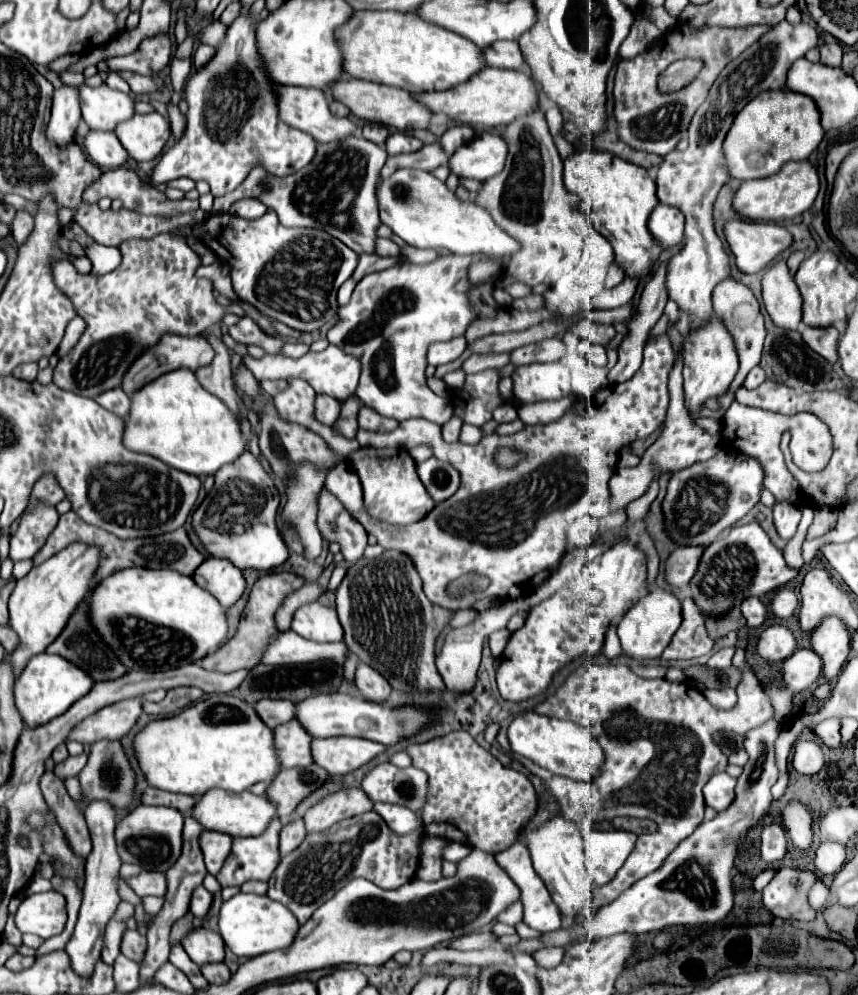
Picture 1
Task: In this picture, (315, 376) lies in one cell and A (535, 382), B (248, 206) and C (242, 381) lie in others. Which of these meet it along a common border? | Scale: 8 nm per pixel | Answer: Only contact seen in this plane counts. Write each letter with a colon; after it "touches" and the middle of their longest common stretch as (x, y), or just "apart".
A: apart
B: apart
C: touches (251, 372)

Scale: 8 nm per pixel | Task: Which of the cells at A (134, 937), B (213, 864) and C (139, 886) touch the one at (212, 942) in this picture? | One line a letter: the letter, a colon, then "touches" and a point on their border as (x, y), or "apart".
A: apart
B: apart
C: apart

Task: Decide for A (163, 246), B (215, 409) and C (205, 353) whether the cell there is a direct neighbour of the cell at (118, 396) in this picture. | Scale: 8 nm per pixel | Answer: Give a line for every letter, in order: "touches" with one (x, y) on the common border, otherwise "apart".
A: touches (106, 391)
B: touches (131, 408)
C: touches (124, 392)

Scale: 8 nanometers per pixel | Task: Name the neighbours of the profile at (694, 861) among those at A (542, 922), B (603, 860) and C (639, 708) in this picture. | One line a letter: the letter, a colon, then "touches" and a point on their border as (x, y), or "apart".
A: touches (553, 930)
B: apart
C: touches (648, 874)

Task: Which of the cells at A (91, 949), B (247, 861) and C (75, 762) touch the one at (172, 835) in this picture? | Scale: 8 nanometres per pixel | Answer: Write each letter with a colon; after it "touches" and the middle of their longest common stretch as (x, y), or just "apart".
A: touches (116, 843)
B: apart
C: apart

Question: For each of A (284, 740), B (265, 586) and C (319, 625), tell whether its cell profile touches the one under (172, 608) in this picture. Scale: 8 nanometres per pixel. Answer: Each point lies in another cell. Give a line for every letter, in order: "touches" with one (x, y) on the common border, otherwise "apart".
A: apart
B: touches (214, 652)
C: apart

